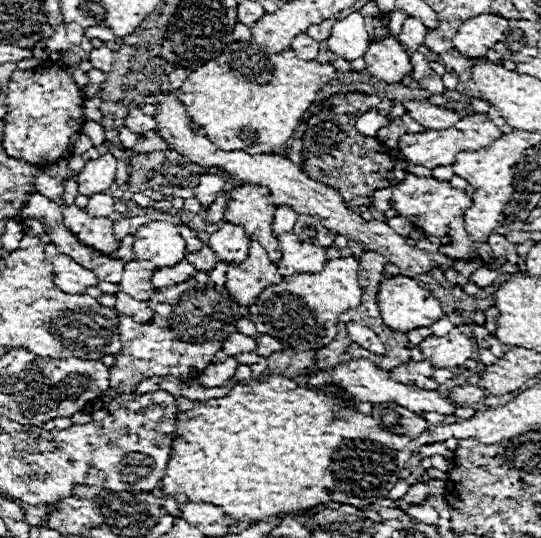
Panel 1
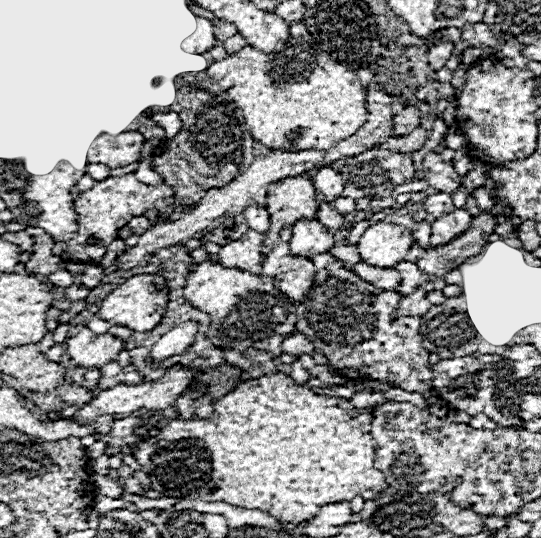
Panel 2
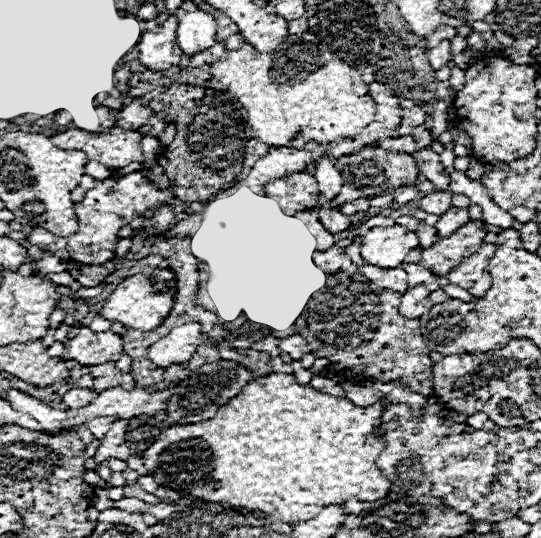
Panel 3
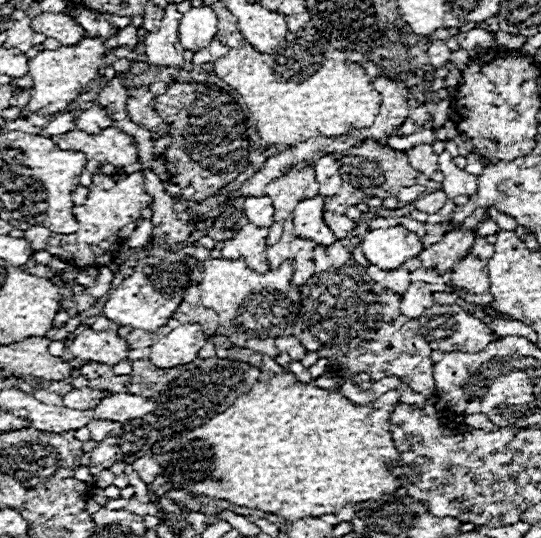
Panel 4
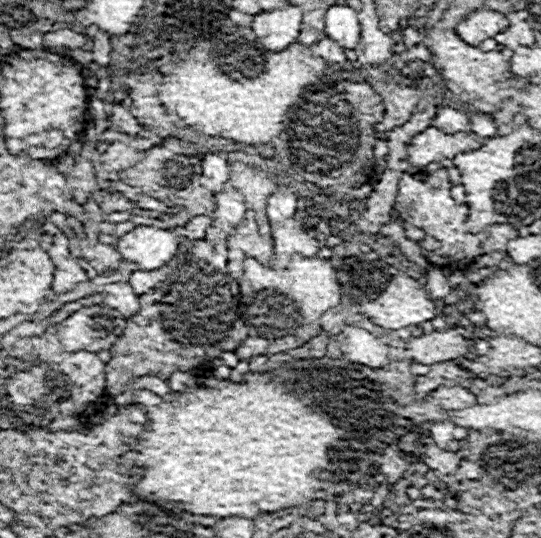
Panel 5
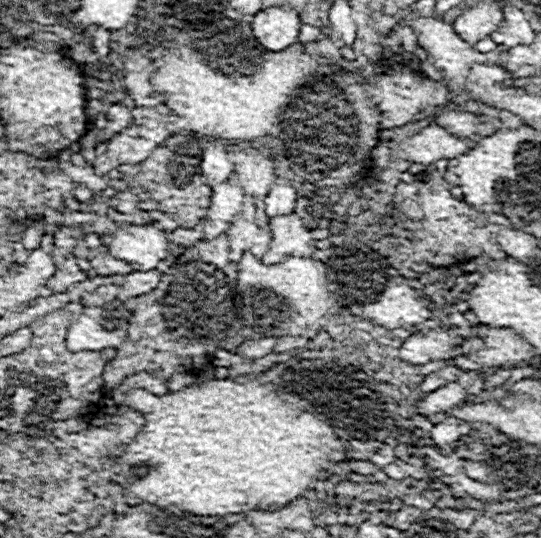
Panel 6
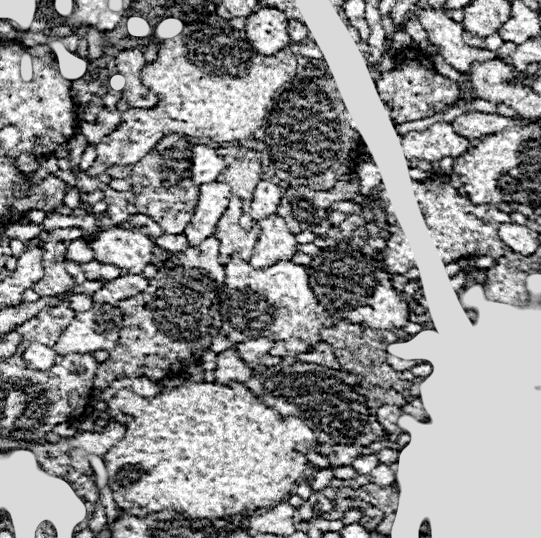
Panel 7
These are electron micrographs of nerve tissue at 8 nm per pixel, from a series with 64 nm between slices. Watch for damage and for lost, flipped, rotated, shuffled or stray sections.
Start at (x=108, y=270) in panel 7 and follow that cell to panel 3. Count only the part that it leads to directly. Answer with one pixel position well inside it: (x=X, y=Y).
(x=441, y=258)

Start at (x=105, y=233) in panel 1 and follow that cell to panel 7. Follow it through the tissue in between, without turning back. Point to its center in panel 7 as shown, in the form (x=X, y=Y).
(x=2, y=193)

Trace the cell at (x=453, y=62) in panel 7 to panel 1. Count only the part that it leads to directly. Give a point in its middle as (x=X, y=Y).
(x=526, y=103)

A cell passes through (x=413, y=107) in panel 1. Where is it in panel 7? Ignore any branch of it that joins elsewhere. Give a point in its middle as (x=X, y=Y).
(x=473, y=125)

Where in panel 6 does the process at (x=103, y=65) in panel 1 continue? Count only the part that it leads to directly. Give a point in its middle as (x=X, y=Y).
(x=101, y=42)

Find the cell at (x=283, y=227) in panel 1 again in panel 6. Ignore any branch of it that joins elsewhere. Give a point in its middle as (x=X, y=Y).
(x=282, y=199)

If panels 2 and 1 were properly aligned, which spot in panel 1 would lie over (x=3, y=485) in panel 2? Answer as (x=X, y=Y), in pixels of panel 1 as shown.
(x=537, y=485)

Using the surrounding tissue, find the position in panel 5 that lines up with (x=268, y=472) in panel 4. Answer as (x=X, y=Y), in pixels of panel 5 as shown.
(x=272, y=472)

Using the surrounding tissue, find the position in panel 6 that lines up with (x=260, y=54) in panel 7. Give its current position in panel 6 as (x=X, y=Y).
(x=269, y=51)

